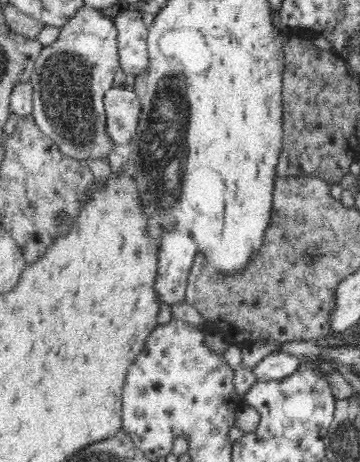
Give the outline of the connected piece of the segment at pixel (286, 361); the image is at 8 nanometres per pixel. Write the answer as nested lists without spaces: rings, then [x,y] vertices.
[[[274,351],[257,362],[252,371],[259,383],[277,381],[289,377],[299,367],[299,362],[296,356],[285,351]]]

